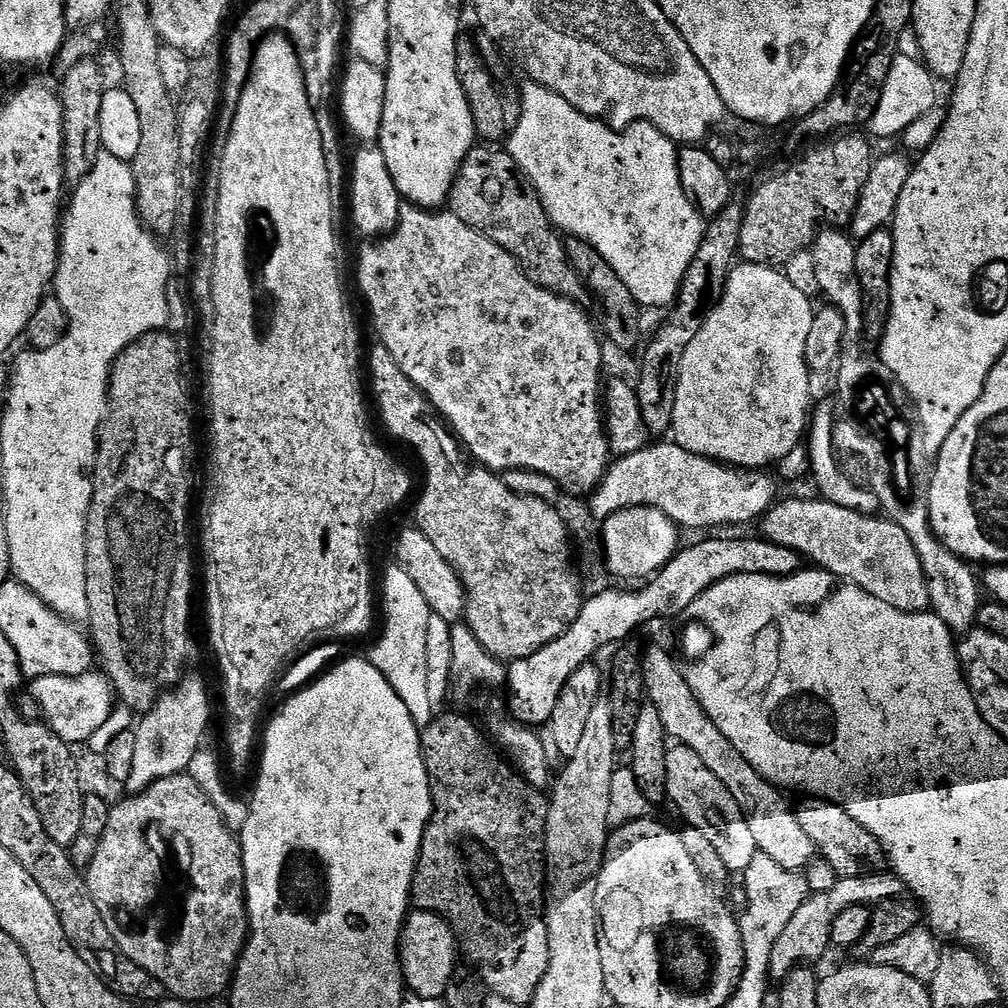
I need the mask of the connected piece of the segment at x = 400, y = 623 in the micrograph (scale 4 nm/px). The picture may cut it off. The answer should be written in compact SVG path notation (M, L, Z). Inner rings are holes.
M395 567L384 572L384 633L381 634L376 649L370 653L370 659L392 683L396 693L404 699L417 725L427 726L434 718L434 681L428 672L427 660L427 631L433 610L407 568Z

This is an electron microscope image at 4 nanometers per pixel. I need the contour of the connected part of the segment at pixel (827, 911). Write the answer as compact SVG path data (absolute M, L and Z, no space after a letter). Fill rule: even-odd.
M887 871L846 876L823 890L813 891L808 900L798 908L798 914L794 914L794 918L790 918L789 925L786 926L781 937L775 942L774 948L771 950L769 977L775 981L778 979L778 982L785 981L797 968L815 965L815 960L822 959L827 954L828 948L833 947L834 920L842 914L842 910L859 904L879 906L885 900L903 897L905 892L904 881L899 876L889 874Z

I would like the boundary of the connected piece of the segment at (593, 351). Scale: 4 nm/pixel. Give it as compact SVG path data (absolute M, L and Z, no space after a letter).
M405 207L401 211L400 221L396 223L396 229L377 240L380 240L377 244L366 245L360 256L360 288L368 299L368 308L372 311L373 322L376 323L376 332L380 335L379 343L404 365L418 385L429 394L434 408L436 403L435 411L447 421L472 458L497 474L525 470L549 476L565 493L568 491L572 496L587 497L595 492L610 463L606 416L602 411L602 380L600 384L604 352L600 349L601 337L598 335L597 325L595 328L588 321L587 314L580 309L581 305L577 301L569 300L567 296L553 292L551 288L545 288L529 275L525 265L521 264L513 253L507 252L500 244L495 244L487 232L473 224L467 224L451 210Z

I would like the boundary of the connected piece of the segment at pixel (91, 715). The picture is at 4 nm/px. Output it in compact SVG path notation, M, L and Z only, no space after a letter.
M93 670L81 676L37 676L31 681L32 696L40 707L39 715L70 746L84 746L93 734L106 726L118 696L114 685L103 671Z

